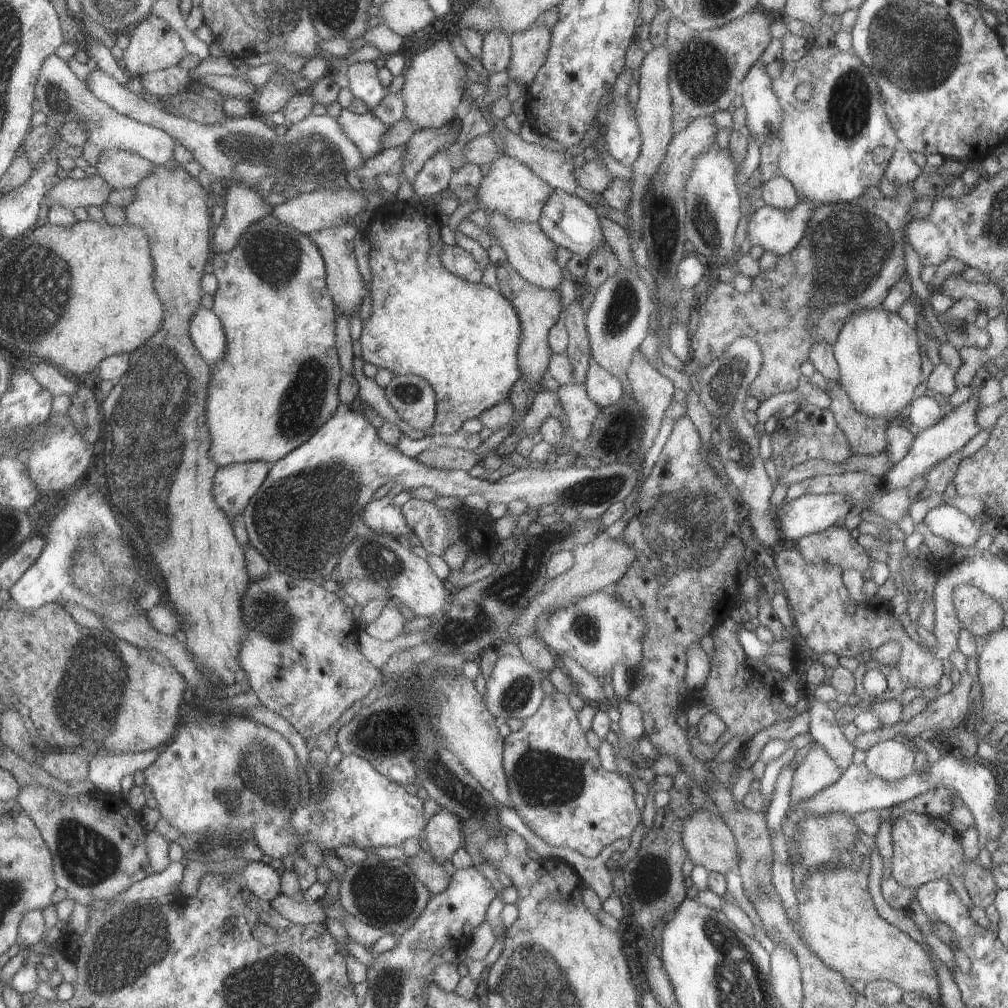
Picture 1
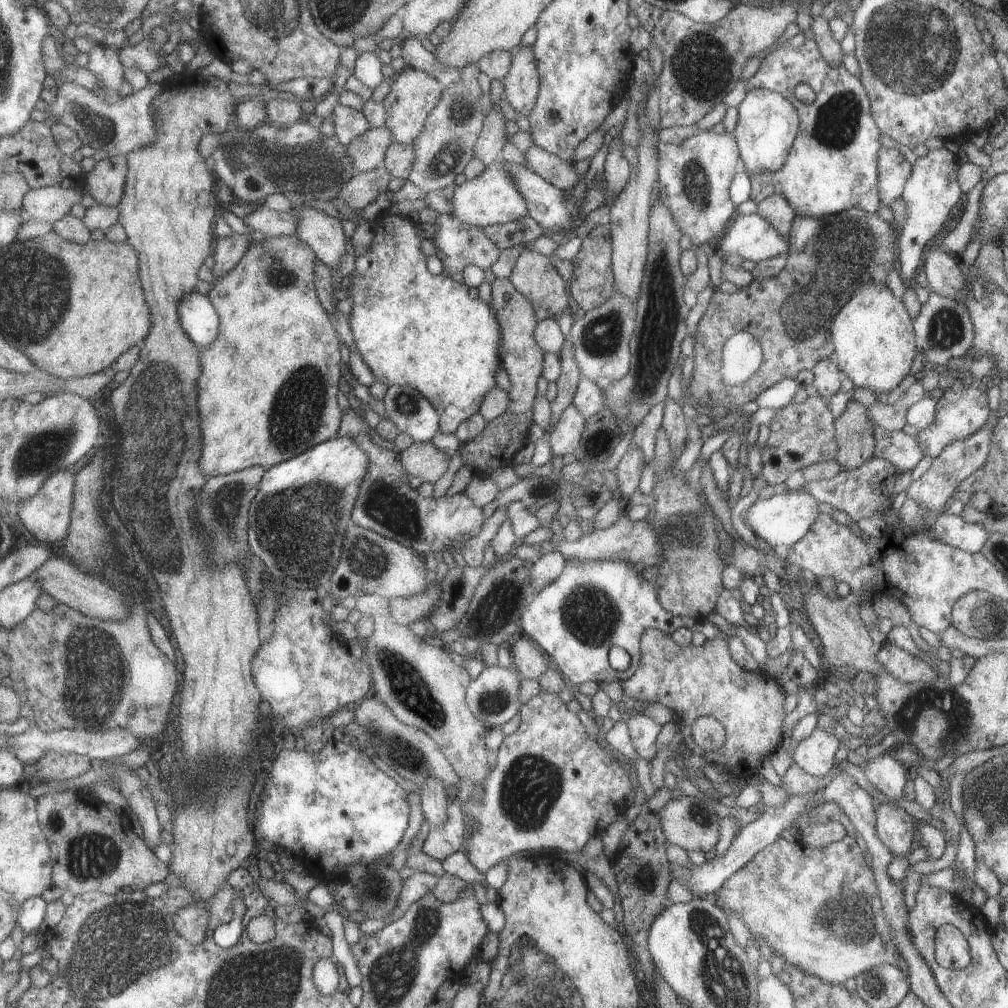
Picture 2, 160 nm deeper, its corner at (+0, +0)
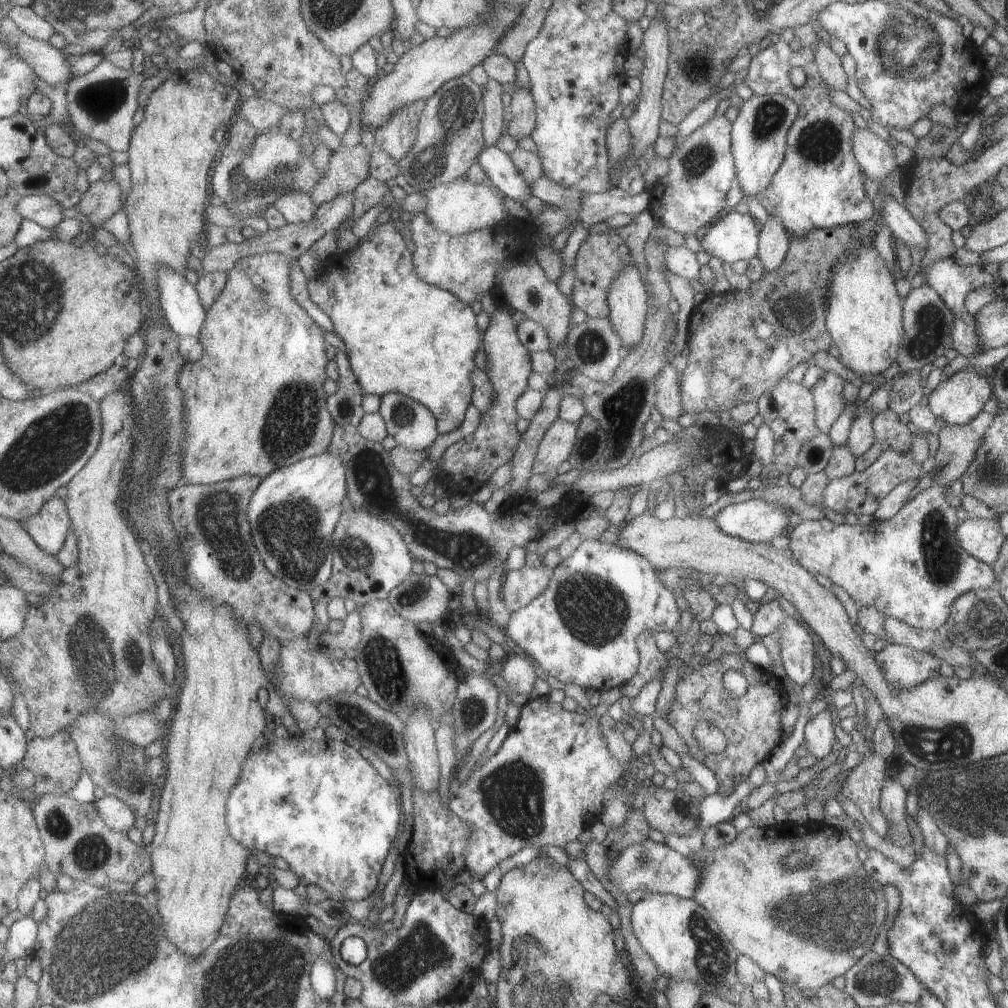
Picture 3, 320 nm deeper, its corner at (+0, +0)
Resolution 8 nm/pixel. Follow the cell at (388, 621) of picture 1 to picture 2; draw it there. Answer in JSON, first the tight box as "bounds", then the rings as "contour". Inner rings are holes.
{"bounds":[389,583,440,626],"contour":[[[429,583],[423,594],[415,594],[411,598],[389,599],[389,616],[397,626],[408,626],[416,620],[426,621],[425,616],[439,600],[439,594],[440,588],[433,583]]]}

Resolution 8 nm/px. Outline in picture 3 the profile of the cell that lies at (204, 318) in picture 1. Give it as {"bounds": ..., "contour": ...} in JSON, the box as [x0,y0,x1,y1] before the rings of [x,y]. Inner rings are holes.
{"bounds":[160,265,208,338],"contour":[[[165,265],[160,268],[160,310],[166,322],[180,336],[199,338],[208,312],[202,305],[196,285],[191,284],[183,273]]]}

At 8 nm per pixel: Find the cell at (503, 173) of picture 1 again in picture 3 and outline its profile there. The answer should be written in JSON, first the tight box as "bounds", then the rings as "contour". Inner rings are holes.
{"bounds":[419,177,507,237],"contour":[[[459,177],[458,179],[435,185],[433,188],[421,191],[419,194],[424,201],[422,213],[425,218],[433,225],[433,228],[453,237],[485,227],[489,228],[489,226],[503,224],[505,218],[507,218],[507,214],[501,204],[503,195],[499,190],[491,186],[491,182],[487,182],[485,185],[478,185]]]}

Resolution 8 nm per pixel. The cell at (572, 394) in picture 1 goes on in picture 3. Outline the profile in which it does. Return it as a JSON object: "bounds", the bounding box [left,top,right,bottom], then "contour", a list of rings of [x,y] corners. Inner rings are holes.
{"bounds":[532,417,576,474],"contour":[[[557,417],[543,433],[532,462],[532,474],[552,474],[563,460],[567,460],[576,430],[576,424]]]}

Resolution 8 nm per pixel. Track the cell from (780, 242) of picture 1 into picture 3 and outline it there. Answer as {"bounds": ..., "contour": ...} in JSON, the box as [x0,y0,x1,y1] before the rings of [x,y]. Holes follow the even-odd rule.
{"bounds":[698,212,758,265],"contour":[[[728,212],[698,234],[700,250],[730,265],[737,260],[747,261],[756,256],[758,232],[748,214]]]}

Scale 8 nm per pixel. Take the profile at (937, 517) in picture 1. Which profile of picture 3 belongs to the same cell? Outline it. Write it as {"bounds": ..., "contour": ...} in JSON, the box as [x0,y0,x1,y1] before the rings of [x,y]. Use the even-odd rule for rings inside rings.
{"bounds":[955,518,1006,565],"contour":[[[998,518],[965,519],[955,528],[958,545],[973,558],[990,565],[998,559],[1006,537],[999,530]]]}

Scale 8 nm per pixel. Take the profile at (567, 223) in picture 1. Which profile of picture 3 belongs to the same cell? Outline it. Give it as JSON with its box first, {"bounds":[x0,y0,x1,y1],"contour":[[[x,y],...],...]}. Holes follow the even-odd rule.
{"bounds":[476,145,530,201],"contour":[[[495,145],[485,146],[477,155],[476,161],[482,166],[491,186],[503,196],[522,201],[530,195],[527,183],[519,178],[509,155]]]}

